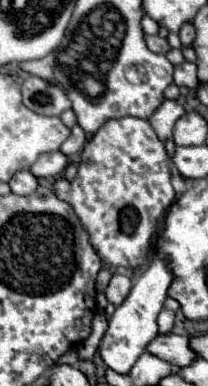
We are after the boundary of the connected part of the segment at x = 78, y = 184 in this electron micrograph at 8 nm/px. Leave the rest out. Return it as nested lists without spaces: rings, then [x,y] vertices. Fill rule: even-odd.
[[[111,119],[85,145],[77,177],[71,183],[57,179],[53,193],[75,209],[105,263],[139,267],[145,263],[157,223],[175,199],[167,163],[165,147],[145,119]]]

